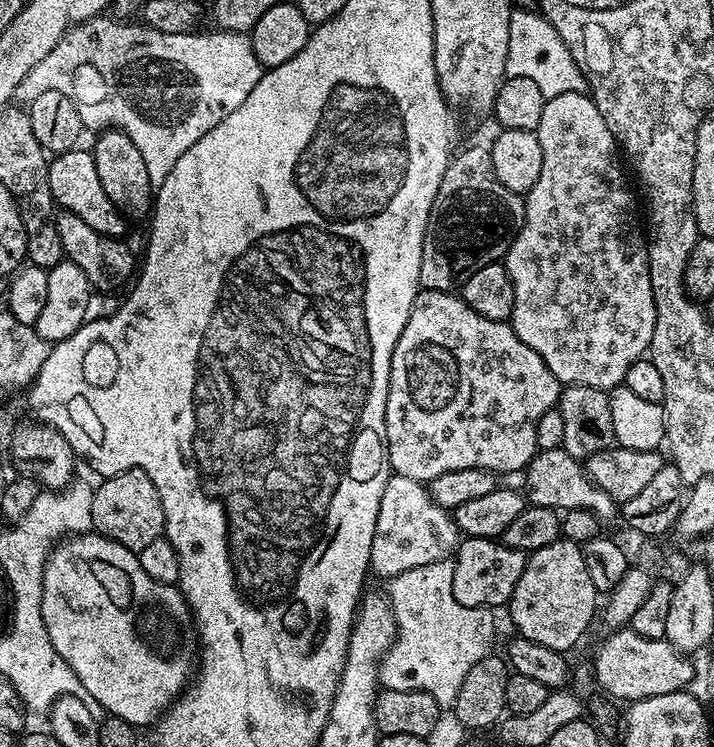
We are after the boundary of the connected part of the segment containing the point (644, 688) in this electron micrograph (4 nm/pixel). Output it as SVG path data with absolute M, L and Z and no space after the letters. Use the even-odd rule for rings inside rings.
M625 626L607 633L609 636L596 652L596 680L612 696L623 702L654 698L658 694L683 692L692 680L692 664L685 653L665 639L642 638L642 634Z

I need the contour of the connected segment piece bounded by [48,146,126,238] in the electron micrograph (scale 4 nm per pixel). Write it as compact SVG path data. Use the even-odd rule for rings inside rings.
M77 146L70 152L62 152L51 157L48 165L50 194L63 211L82 218L82 222L86 222L86 226L92 227L93 230L98 230L98 234L123 237L126 217L114 206L106 190L102 190L98 166L94 166L91 151L84 149L83 152L82 149L83 147Z

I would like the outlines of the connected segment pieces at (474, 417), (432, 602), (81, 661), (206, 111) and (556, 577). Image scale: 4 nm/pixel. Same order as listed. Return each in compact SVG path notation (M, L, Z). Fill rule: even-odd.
M429 288L417 292L410 310L410 318L406 318L406 326L392 351L390 382L388 383L386 414L384 415L386 434L383 436L388 450L388 467L395 475L414 478L421 482L430 482L442 474L450 474L450 470L470 470L471 468L485 468L497 474L523 473L538 451L536 446L538 418L542 418L542 414L546 414L551 408L559 405L562 391L561 382L558 378L554 378L550 366L546 366L546 362L542 362L542 358L538 354L534 354L534 350L530 350L530 346L526 346L526 342L522 342L518 338L518 334L513 330L509 321L482 318L459 295L452 295L451 291L439 292Z
M451 559L406 570L387 581L388 605L396 619L396 640L380 659L379 687L390 690L422 690L441 710L455 709L458 690L474 662L493 651L493 613L486 608L462 606L454 598L454 566Z
M81 534L61 539L48 553L48 561L44 564L44 585L42 586L42 622L46 622L46 634L50 634L50 642L54 642L54 650L74 670L78 682L82 682L84 692L91 699L99 702L109 716L117 716L135 726L148 724L155 725L156 721L167 712L172 701L179 697L180 693L188 687L194 676L194 653L198 648L198 640L194 635L194 621L188 607L188 601L184 599L184 593L176 584L159 584L142 570L140 558L126 546L114 542L110 538L99 534Z
M101 14L70 28L58 46L54 46L54 50L50 50L50 54L46 54L46 58L22 78L16 96L30 102L46 90L58 90L58 94L66 94L66 98L78 101L85 129L124 132L126 138L138 146L152 187L158 189L162 182L166 182L166 174L174 170L174 162L178 162L178 158L182 158L202 134L210 134L218 122L234 114L234 110L246 102L250 90L258 86L266 69L254 54L251 35L243 32L211 30L205 36L168 34L140 22L115 24L108 18ZM192 48L204 48L204 56L195 56Z
M561 538L525 559L522 578L518 578L518 586L514 586L506 612L512 615L512 624L519 635L538 642L538 646L550 646L550 650L568 654L591 626L592 615L595 612L597 615L596 599L596 587L590 582L590 574L586 574L583 547Z

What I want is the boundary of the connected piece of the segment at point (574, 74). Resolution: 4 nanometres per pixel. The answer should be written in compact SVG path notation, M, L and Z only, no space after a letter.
M513 11L510 18L510 46L506 54L505 77L534 78L542 89L545 100L558 98L567 92L588 92L588 80L582 74L578 62L570 54L566 42L554 30L554 26L539 11Z

